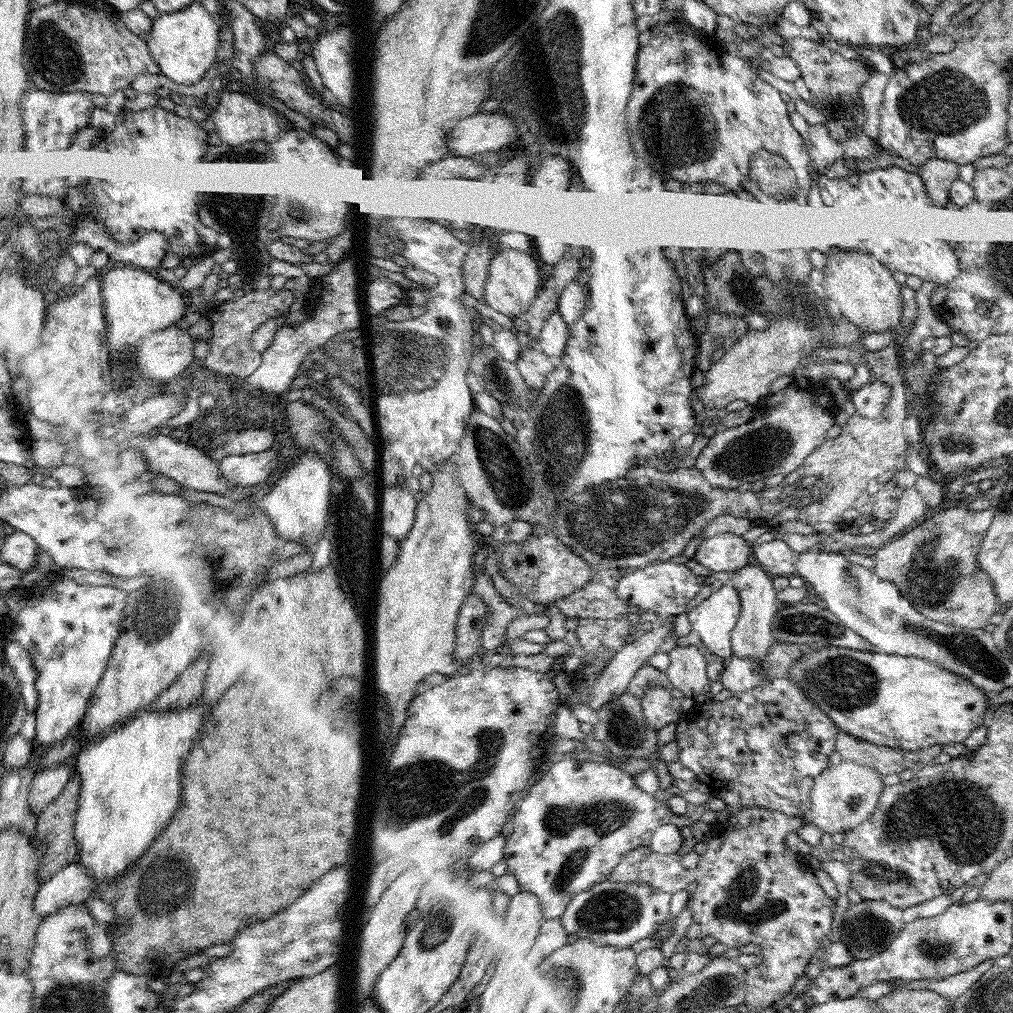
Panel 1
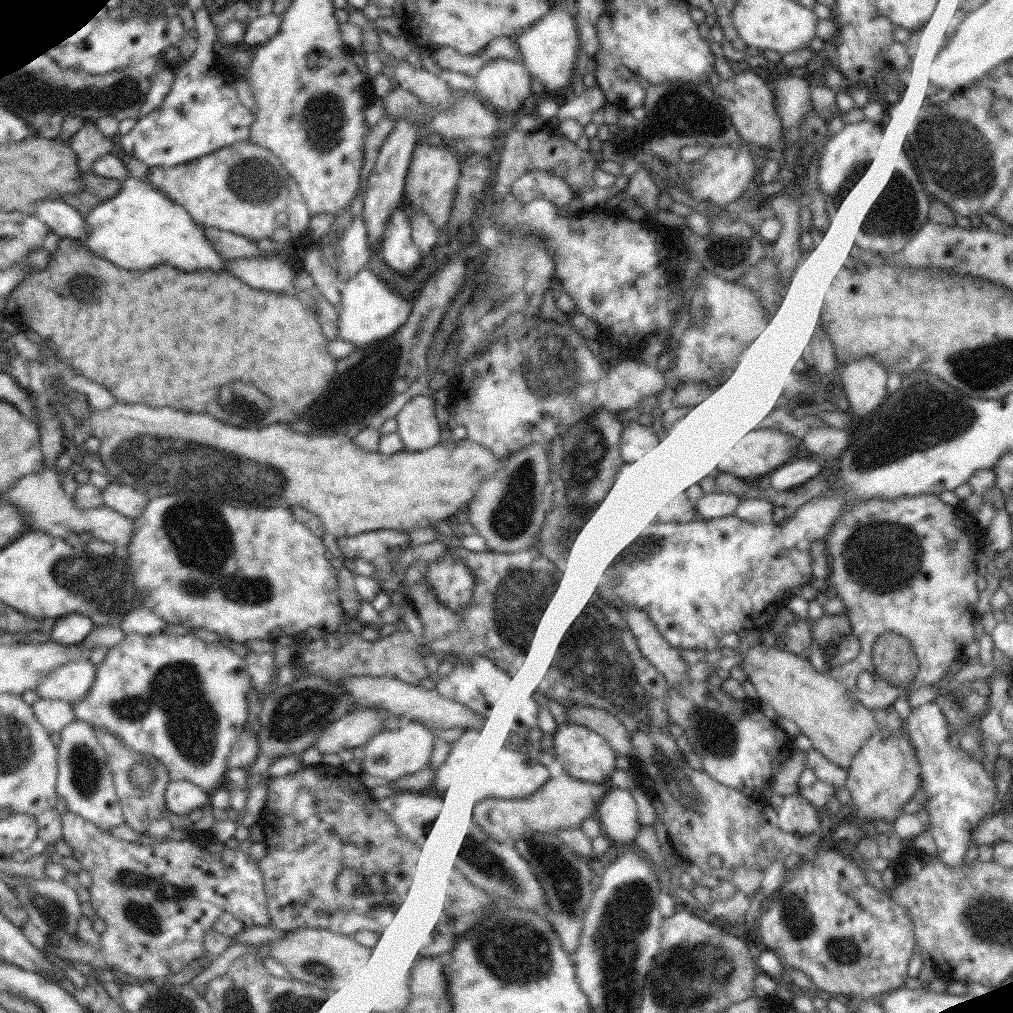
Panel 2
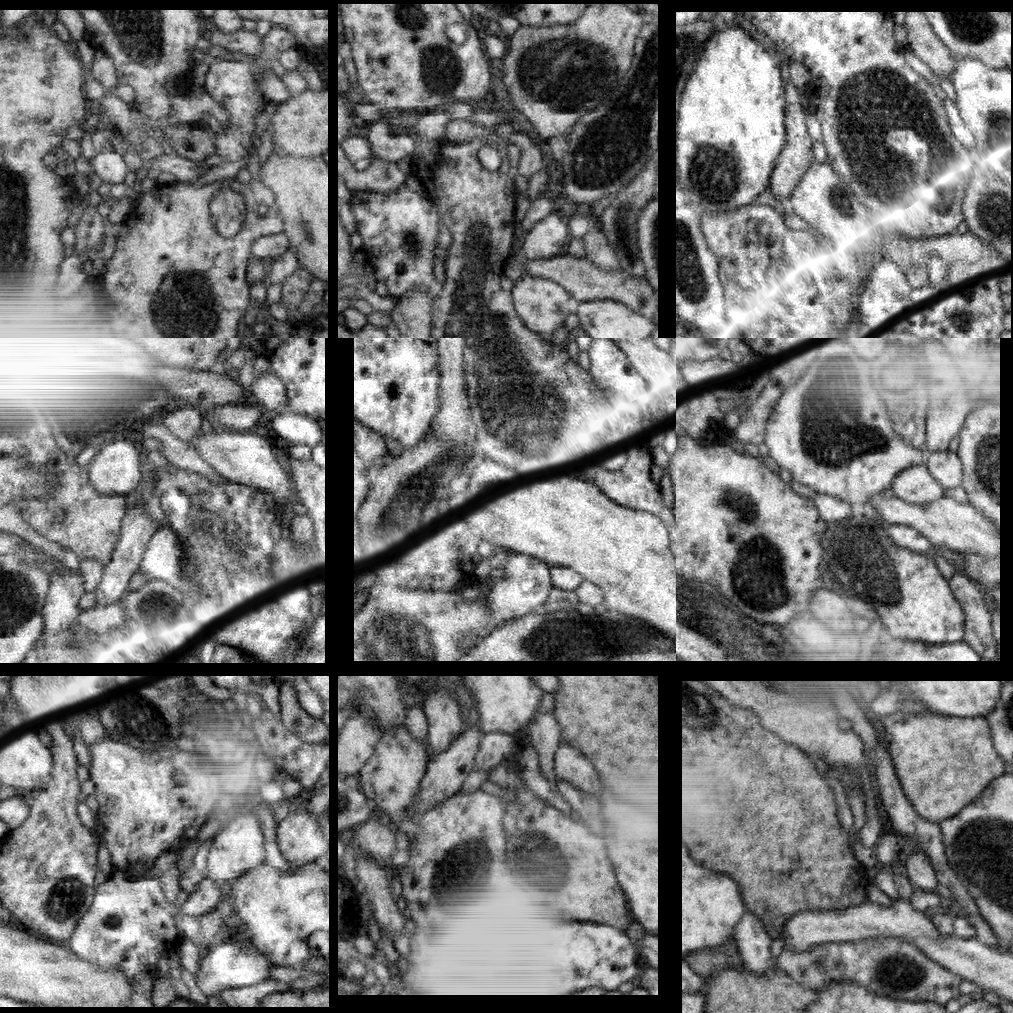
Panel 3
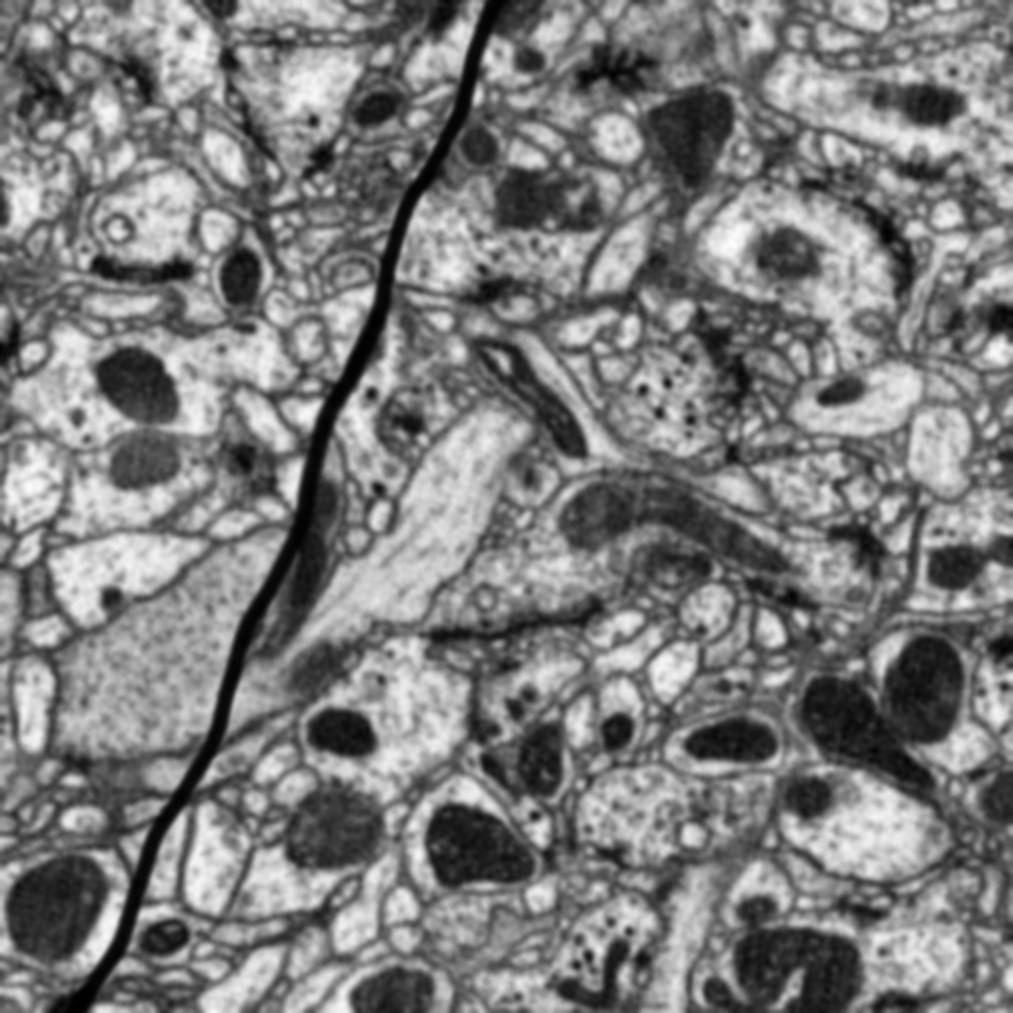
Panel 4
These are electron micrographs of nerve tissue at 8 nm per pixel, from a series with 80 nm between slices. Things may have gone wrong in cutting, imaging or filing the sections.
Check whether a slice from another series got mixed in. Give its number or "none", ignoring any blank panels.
none

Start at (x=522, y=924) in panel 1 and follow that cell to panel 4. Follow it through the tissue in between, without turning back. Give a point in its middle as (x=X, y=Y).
(x=402, y=904)

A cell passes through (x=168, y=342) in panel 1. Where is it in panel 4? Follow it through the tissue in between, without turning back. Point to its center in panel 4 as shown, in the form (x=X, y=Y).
(x=217, y=229)

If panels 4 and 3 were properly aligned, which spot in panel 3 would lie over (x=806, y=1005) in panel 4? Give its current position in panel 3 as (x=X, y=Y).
(x=916, y=121)

